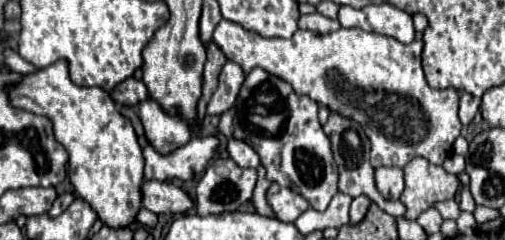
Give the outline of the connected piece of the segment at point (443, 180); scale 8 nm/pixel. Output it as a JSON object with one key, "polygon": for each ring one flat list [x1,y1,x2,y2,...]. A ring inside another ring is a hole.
{"polygon":[[414,158,404,166,406,188,400,202,406,206,406,220,416,220,436,202,452,200,458,192,458,176,448,174,442,166,434,166,424,158]]}

